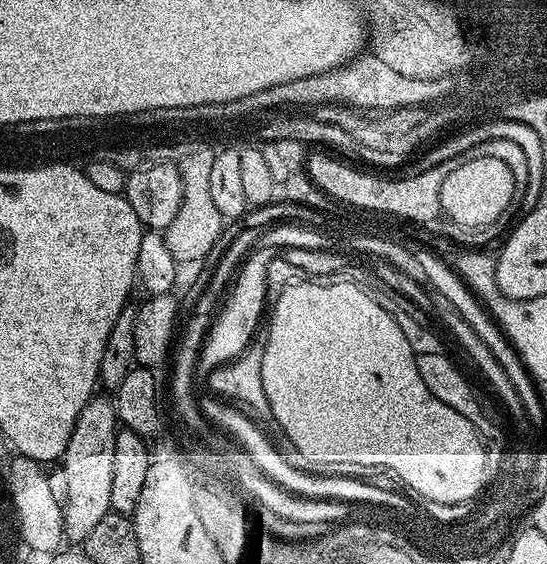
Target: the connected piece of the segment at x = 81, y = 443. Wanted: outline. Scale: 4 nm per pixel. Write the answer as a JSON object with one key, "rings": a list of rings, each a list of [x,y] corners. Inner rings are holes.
{"rings":[[[101,393],[91,395],[76,417],[72,437],[60,460],[60,470],[68,484],[68,497],[62,504],[62,529],[71,544],[82,545],[92,533],[96,523],[111,512],[112,501],[112,456],[114,437],[120,430],[118,408],[115,400]]]}

